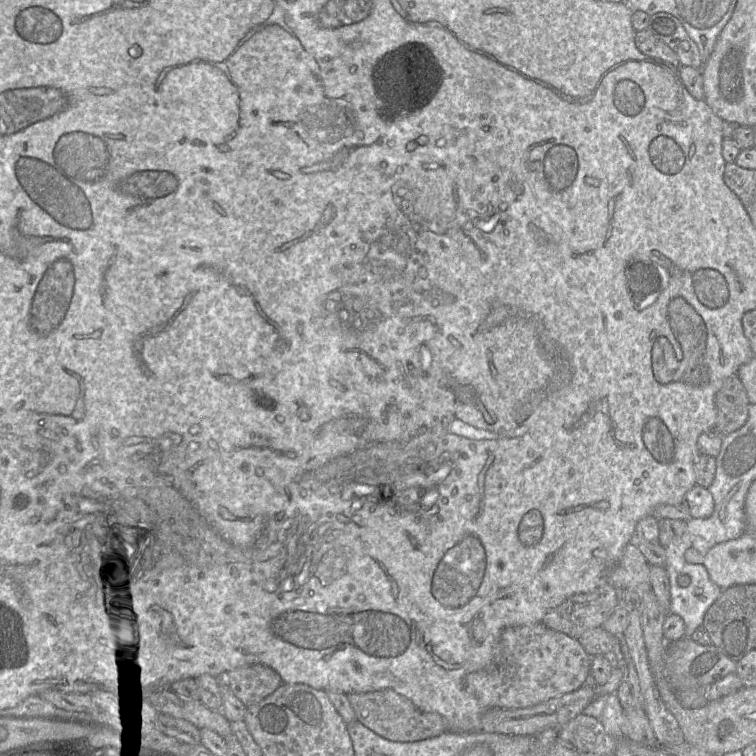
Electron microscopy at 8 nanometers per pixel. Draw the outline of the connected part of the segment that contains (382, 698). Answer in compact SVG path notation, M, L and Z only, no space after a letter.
M393 689L347 694L357 720L376 734L392 741L419 741L448 732L447 721L437 713L422 712Z

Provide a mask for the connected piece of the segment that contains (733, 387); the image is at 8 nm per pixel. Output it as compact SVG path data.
M738 373L728 377L715 394L717 411L714 430L722 437L740 429L748 419L746 390Z

